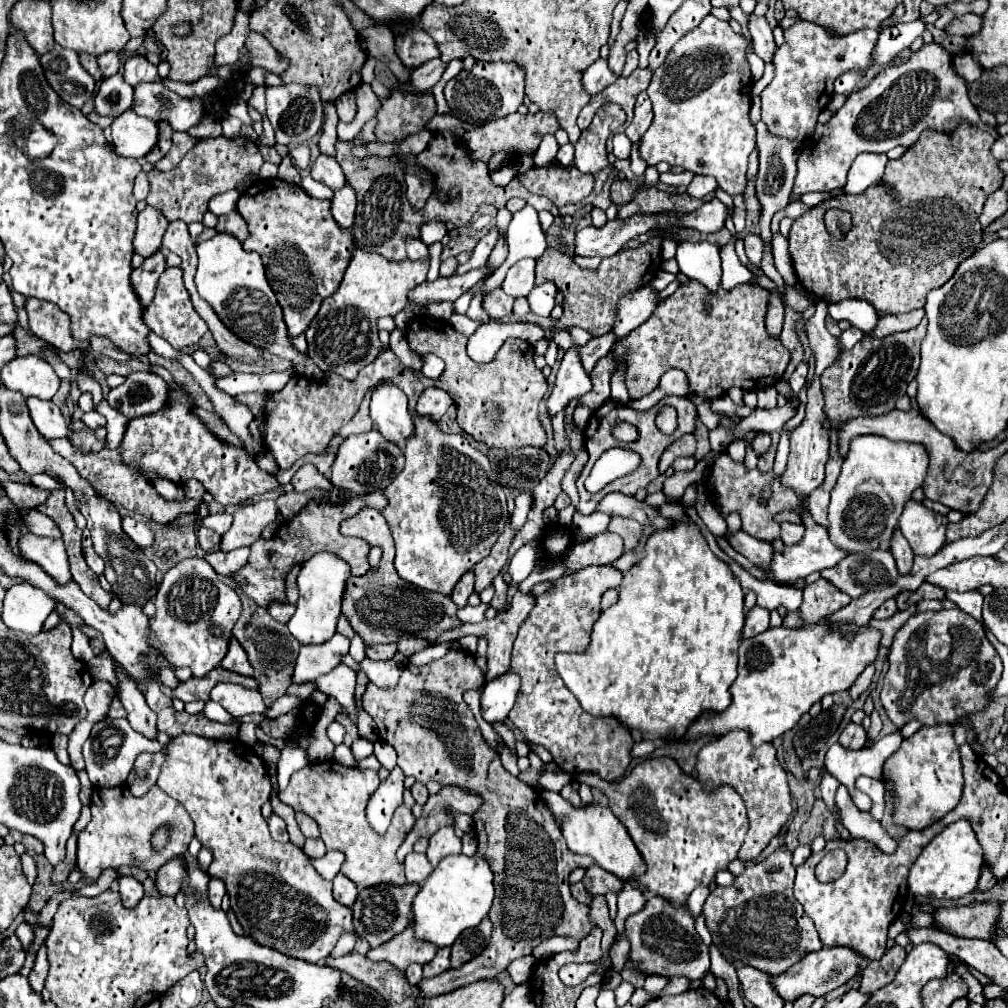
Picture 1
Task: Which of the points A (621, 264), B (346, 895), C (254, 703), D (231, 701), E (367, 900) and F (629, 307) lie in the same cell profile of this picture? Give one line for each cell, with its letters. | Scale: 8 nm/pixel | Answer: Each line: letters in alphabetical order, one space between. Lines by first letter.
A
B
C D
E
F

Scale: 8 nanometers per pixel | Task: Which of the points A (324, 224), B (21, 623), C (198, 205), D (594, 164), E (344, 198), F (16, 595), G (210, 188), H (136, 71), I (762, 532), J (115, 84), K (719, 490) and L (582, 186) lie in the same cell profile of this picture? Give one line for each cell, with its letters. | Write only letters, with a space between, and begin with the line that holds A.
A
B F
C G
D
E
H
I K
J
L

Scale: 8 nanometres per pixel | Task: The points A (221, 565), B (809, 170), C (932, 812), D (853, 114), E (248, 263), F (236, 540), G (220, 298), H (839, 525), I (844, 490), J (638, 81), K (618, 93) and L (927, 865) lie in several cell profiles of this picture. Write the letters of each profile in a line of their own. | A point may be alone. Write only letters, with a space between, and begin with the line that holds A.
A
B D
C
E G
F
H I
J K
L

